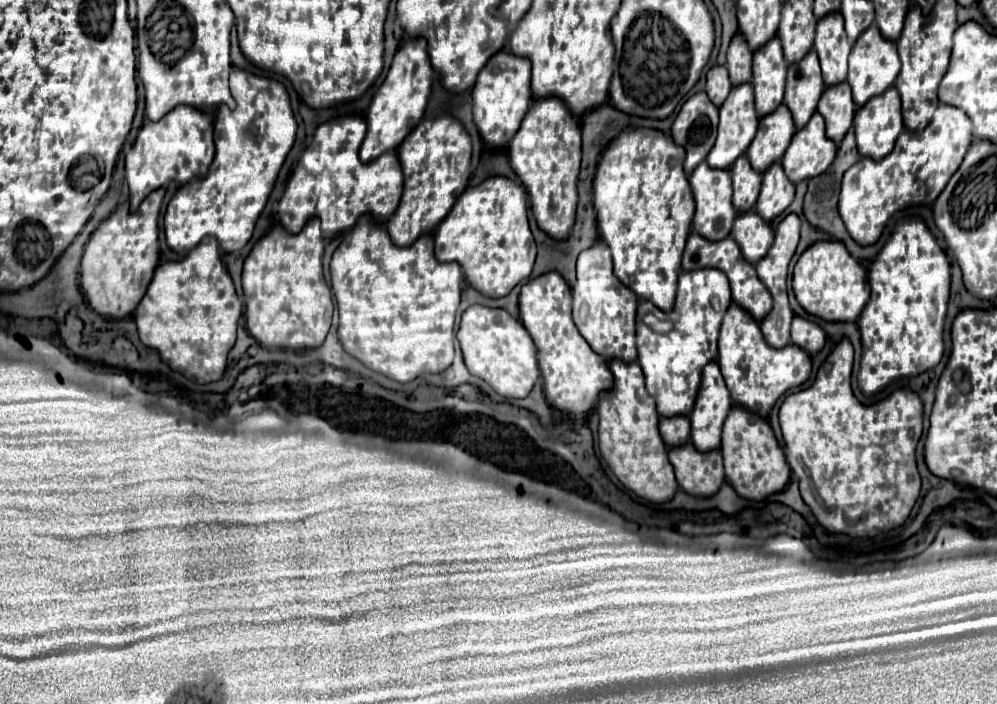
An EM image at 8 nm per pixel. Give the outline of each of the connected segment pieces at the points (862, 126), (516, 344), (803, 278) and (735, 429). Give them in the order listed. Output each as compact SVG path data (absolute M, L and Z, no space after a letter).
M890 86L884 94L870 98L854 116L858 152L872 160L892 152L898 134L904 130L900 112L900 94Z
M474 304L462 314L458 340L470 374L486 380L504 398L526 398L530 394L540 376L538 348L520 320L502 308Z
M838 240L816 242L802 252L802 256L794 266L792 288L794 288L796 300L808 314L820 316L828 322L856 320L870 296L866 270L850 256L846 246Z
M732 406L728 412L728 418L724 422L720 452L724 456L726 478L742 498L764 500L766 496L780 492L790 480L792 474L790 466L770 424L758 416L752 416L742 406Z

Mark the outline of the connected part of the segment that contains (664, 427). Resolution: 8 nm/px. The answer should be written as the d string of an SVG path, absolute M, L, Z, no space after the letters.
M672 416L660 420L660 434L668 448L686 444L690 440L690 418L688 416Z

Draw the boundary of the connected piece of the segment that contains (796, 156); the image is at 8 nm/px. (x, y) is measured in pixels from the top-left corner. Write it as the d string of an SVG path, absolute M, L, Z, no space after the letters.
M814 112L812 120L794 134L786 154L782 156L782 164L788 178L798 184L826 172L834 158L836 144L826 136L824 118Z

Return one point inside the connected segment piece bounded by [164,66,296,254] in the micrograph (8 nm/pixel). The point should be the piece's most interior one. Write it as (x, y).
(252, 140)

